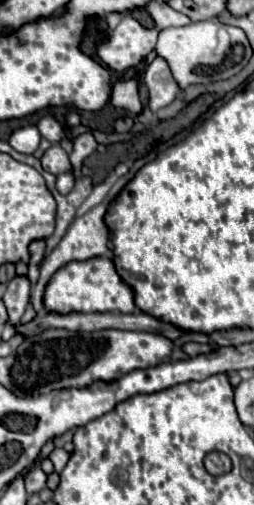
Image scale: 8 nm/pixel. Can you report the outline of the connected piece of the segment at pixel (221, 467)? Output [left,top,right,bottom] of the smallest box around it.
[205,451,231,475]

